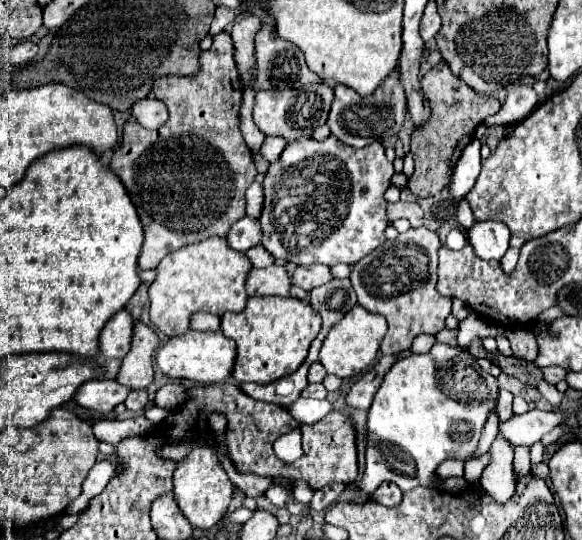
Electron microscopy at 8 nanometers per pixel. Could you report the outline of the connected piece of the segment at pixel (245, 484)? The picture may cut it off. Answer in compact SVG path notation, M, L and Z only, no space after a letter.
M221 458L223 462L223 468L227 472L227 476L231 478L233 486L237 486L239 490L243 490L247 496L261 496L265 494L265 490L271 486L271 478L265 478L265 476L257 476L257 474L241 474L235 470L235 466L229 462L229 458Z

